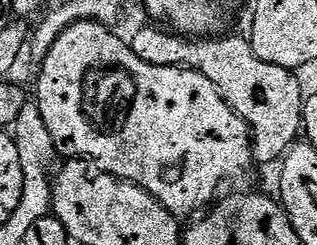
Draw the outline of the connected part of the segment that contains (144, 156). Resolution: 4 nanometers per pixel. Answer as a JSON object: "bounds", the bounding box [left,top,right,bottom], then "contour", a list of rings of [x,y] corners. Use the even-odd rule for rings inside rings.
{"bounds":[37,21,252,217],"contour":[[[80,21],[66,28],[54,42],[48,57],[45,58],[39,70],[37,80],[37,87],[39,87],[37,102],[41,109],[41,117],[45,117],[45,129],[49,129],[56,148],[62,154],[64,151],[64,156],[89,159],[105,173],[137,184],[153,197],[157,197],[157,201],[161,201],[161,205],[165,205],[165,209],[169,209],[169,213],[186,217],[186,215],[193,214],[194,211],[202,212],[220,194],[219,179],[231,179],[234,175],[241,174],[247,166],[252,166],[251,130],[247,128],[247,122],[223,100],[217,85],[213,85],[213,81],[209,81],[209,77],[205,77],[200,71],[193,71],[189,67],[149,65],[149,61],[141,61],[141,57],[137,57],[137,53],[133,53],[131,44],[126,38],[122,39],[121,36],[115,34],[119,33],[100,23]]]}

